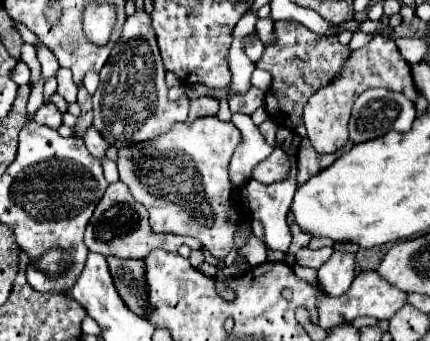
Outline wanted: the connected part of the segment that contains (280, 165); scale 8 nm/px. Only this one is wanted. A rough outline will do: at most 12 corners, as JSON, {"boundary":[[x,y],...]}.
{"boundary":[[279,147],[255,165],[253,179],[263,185],[283,181],[291,171]]}

